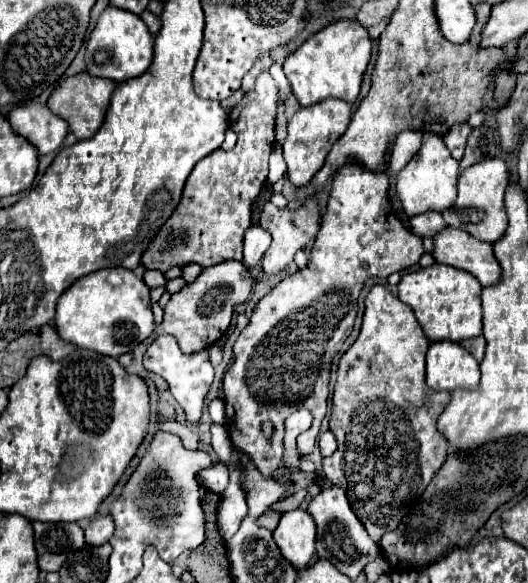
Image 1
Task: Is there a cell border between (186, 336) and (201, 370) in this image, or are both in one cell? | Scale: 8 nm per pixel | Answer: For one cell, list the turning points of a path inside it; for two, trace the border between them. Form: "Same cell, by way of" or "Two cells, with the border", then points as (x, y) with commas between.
Two cells, with the border (148, 373), (143, 366), (142, 359), (147, 348), (159, 336), (173, 335), (182, 353), (188, 355), (207, 349)

